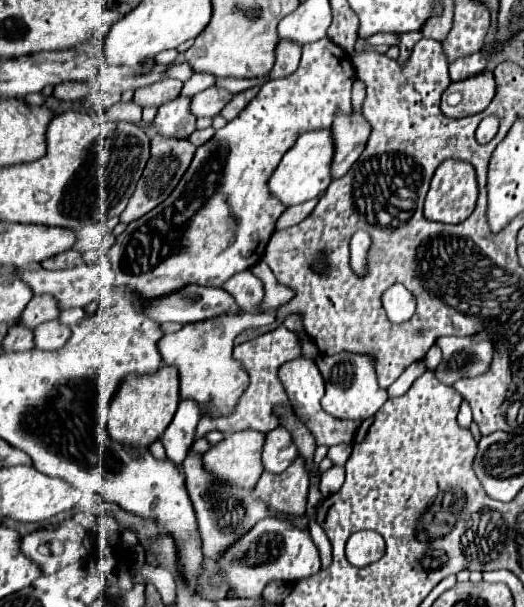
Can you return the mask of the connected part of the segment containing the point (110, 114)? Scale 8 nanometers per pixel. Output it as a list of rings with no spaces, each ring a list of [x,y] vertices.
[[[129,101],[129,103],[115,103],[113,107],[109,107],[105,111],[105,115],[107,115],[109,121],[125,121],[127,113],[137,113],[141,117],[141,107],[135,105],[133,101]]]

